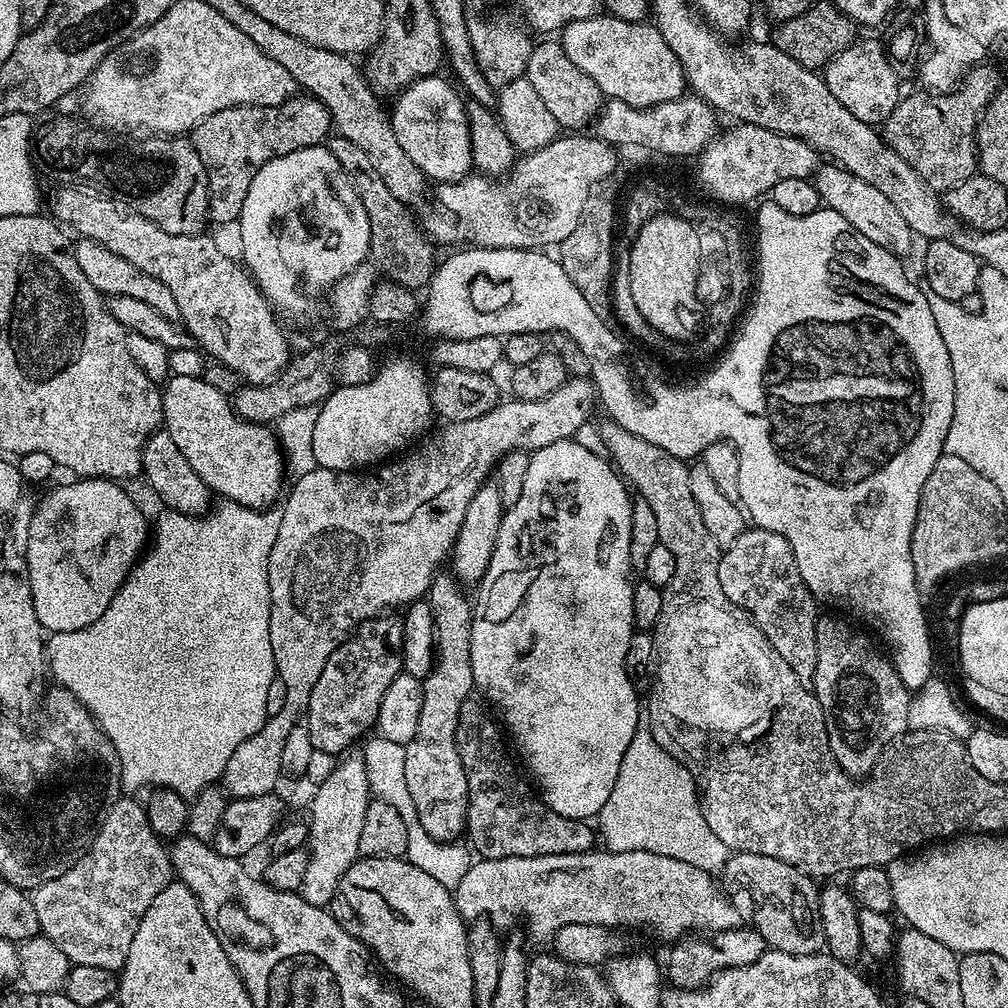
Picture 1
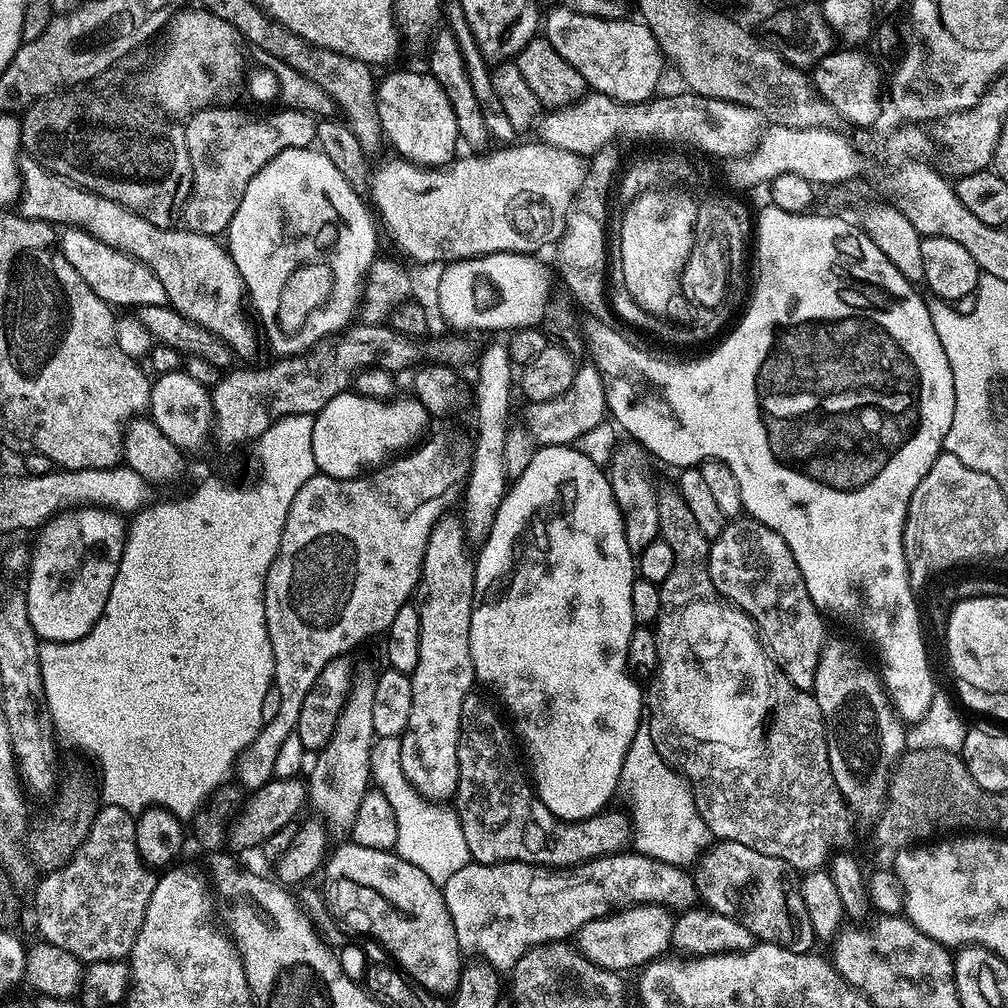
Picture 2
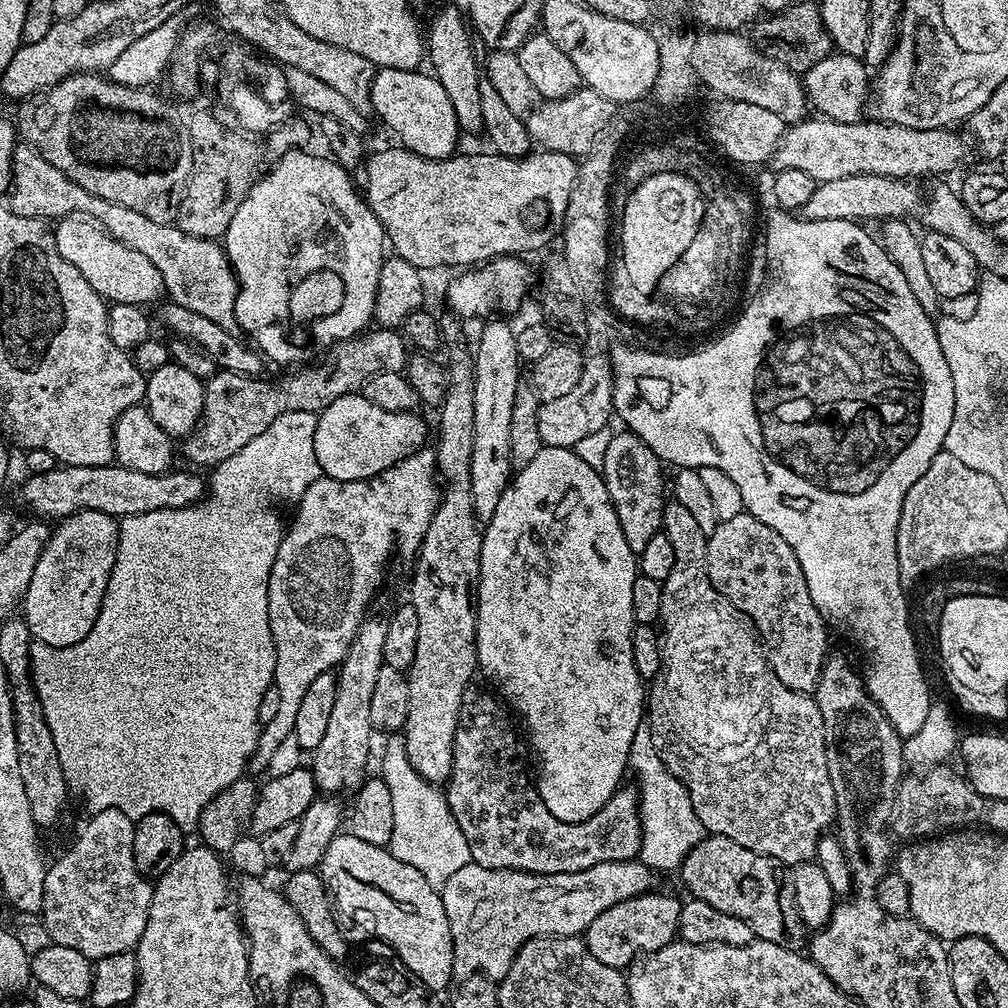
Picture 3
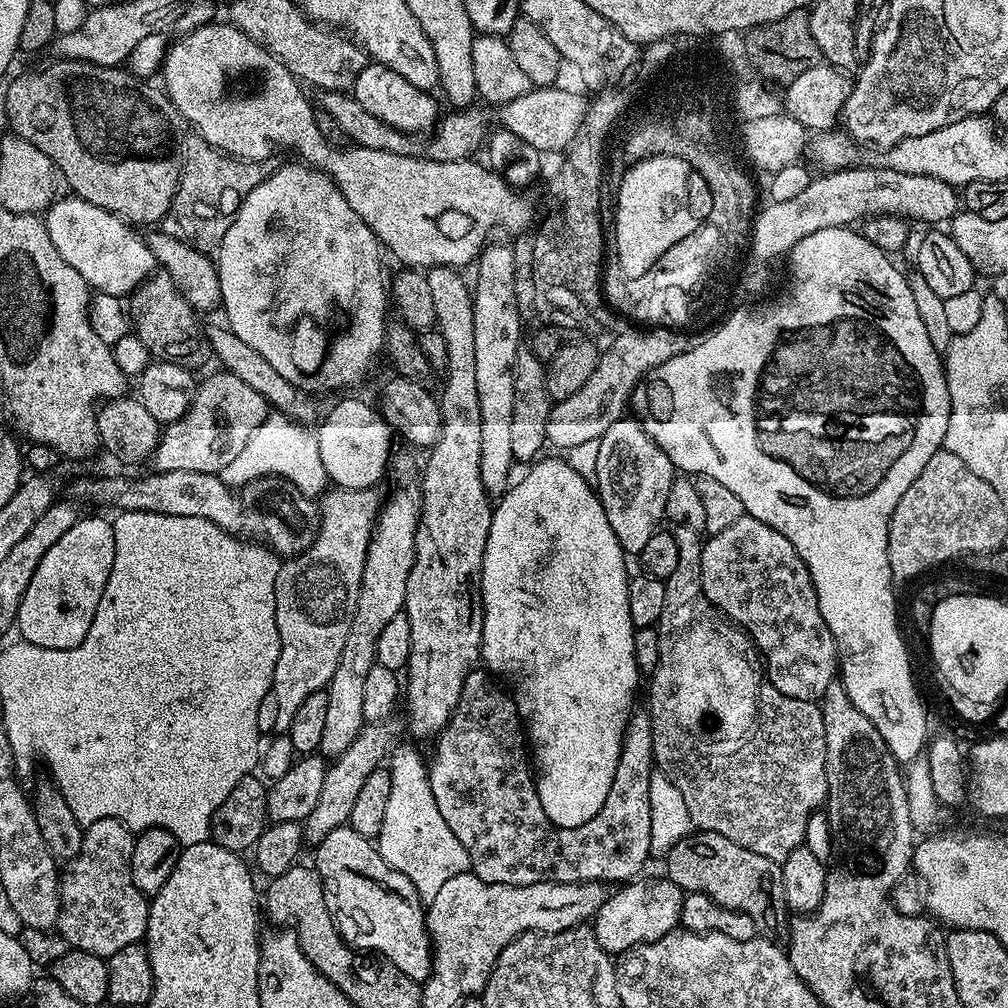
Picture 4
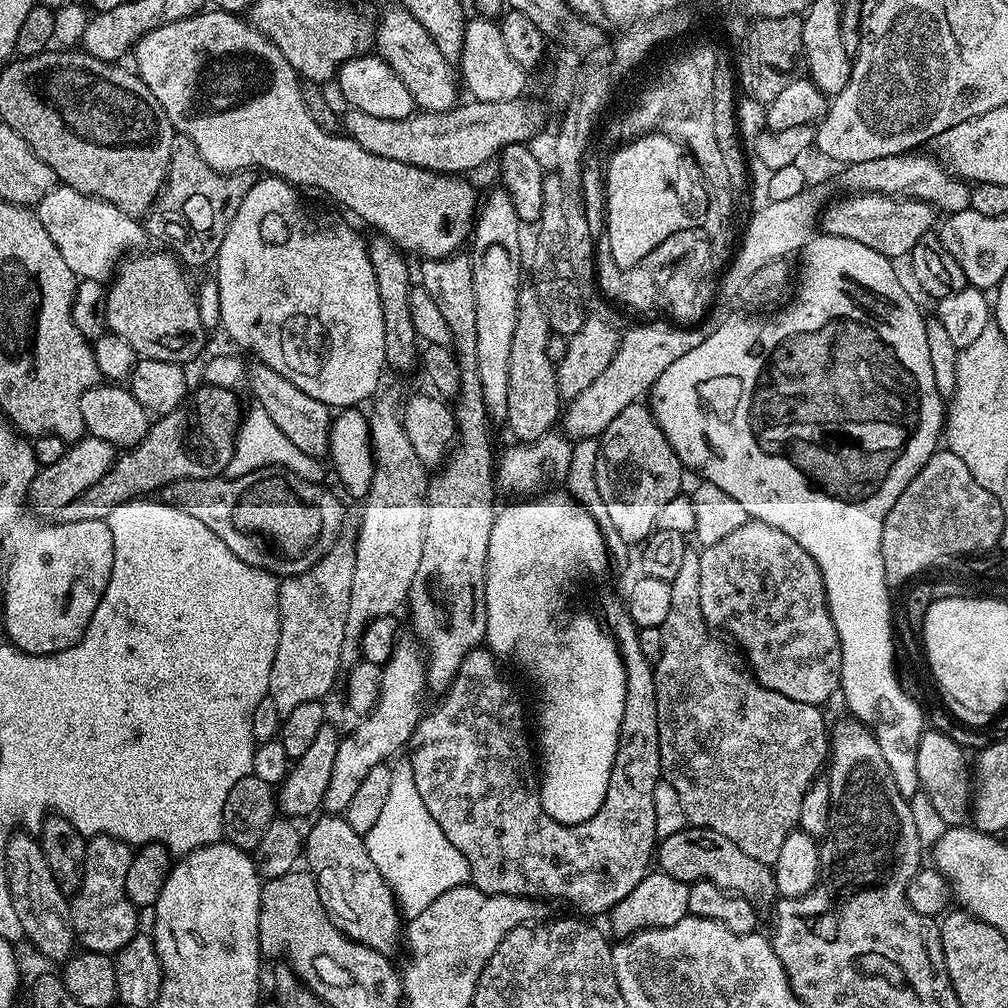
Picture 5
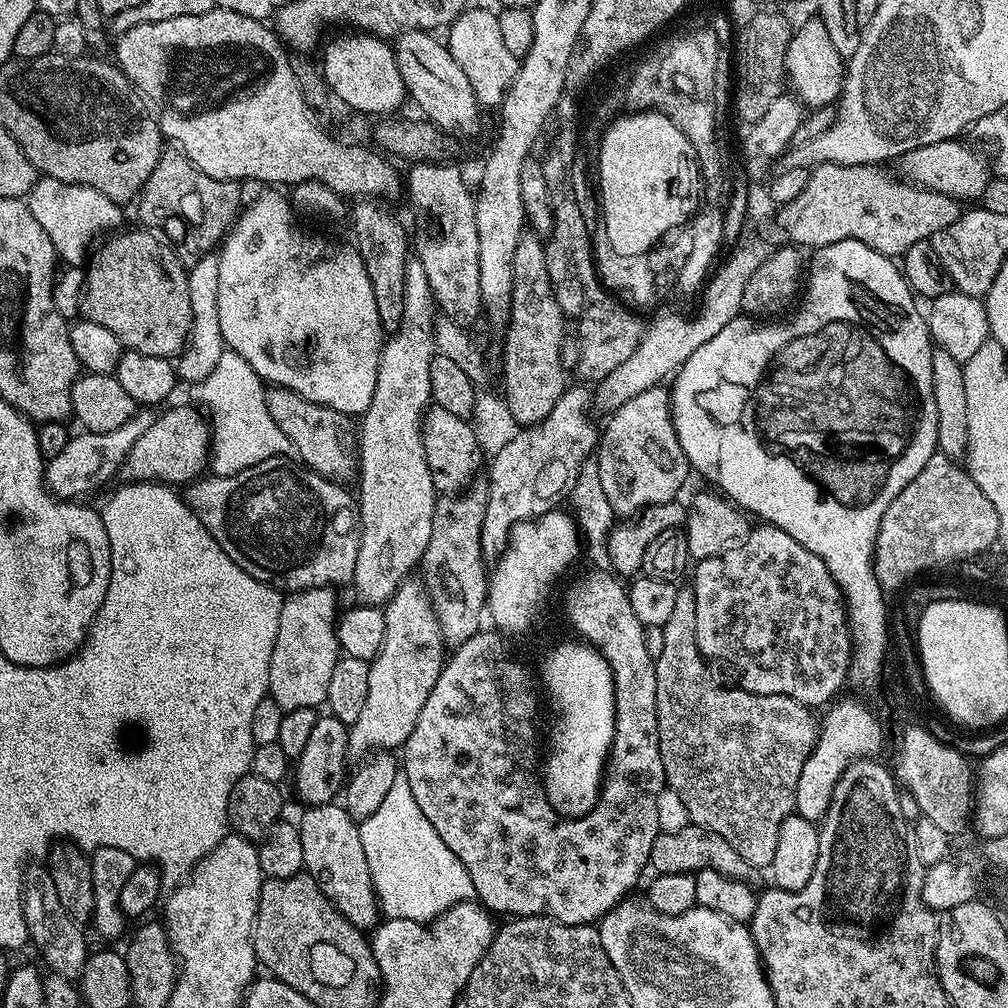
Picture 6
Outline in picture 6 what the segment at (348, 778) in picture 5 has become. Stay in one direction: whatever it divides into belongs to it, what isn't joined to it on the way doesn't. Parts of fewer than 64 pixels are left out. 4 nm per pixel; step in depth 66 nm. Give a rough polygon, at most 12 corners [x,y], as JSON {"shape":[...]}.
{"shape":[[419,579],[383,609],[348,754],[396,750],[438,682],[446,641]]}

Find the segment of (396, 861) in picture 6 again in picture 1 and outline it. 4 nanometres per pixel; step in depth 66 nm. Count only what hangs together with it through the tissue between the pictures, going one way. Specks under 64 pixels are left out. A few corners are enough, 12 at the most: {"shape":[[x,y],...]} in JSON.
{"shape":[[373,735],[362,752],[371,795],[406,822],[406,859],[454,890],[470,863],[430,838],[406,787],[404,745]]}

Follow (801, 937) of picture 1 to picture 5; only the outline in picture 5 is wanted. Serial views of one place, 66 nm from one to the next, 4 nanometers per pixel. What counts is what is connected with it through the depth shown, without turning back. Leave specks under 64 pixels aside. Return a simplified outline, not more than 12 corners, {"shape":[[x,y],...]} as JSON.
{"shape":[[709,828],[663,837],[659,871],[709,880],[758,910],[778,899],[775,871]]}

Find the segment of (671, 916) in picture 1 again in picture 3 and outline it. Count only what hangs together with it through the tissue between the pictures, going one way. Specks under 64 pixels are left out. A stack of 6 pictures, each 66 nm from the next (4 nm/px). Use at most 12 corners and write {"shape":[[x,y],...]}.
{"shape":[[639,859],[558,874],[474,863],[439,889],[455,971],[504,979],[651,893]]}

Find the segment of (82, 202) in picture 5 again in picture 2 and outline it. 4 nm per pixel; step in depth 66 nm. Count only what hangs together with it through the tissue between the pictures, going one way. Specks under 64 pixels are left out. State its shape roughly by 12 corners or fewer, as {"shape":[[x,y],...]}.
{"shape":[[65,227],[58,247],[108,305],[168,303],[154,270]]}

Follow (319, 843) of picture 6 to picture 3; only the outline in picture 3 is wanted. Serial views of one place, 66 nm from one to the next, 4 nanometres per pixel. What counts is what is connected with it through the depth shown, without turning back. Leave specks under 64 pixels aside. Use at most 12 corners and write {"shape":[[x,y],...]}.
{"shape":[[338,834],[318,871],[341,933],[376,935],[429,990],[453,983],[437,885]]}

